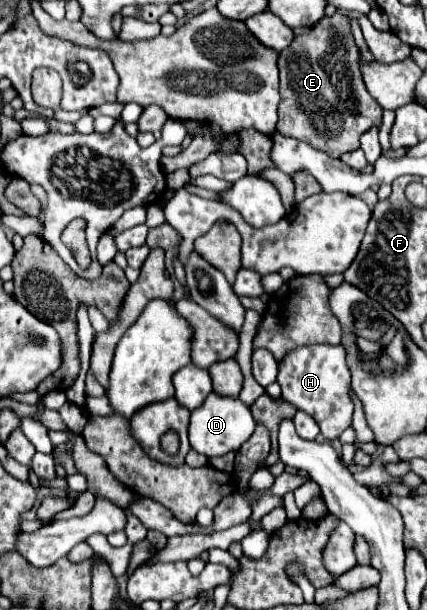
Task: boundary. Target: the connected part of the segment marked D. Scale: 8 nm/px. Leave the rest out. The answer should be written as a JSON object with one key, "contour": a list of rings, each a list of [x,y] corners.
{"contour":[[[210,393],[206,397],[206,401],[202,403],[202,407],[192,411],[188,437],[190,437],[190,445],[192,445],[194,451],[212,459],[212,457],[222,457],[230,451],[238,451],[240,445],[250,439],[254,429],[256,429],[256,423],[250,415],[248,405],[244,405],[238,397],[236,399],[226,399],[226,397],[218,397],[214,393]]]}

